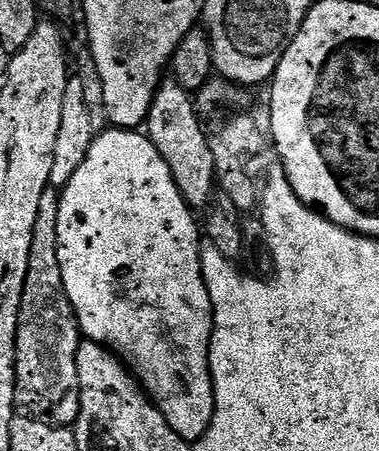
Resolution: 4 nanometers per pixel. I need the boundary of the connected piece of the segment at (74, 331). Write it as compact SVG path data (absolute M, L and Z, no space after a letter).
M49 189L42 193L42 202L38 204L38 221L34 221L34 237L30 241L30 261L26 269L26 281L22 289L22 305L18 313L18 329L16 330L16 406L26 409L29 416L43 419L45 423L55 423L58 427L75 424L80 412L80 386L78 385L78 349L82 342L80 322L76 320L74 309L70 305L70 297L66 297L66 285L62 285L62 265L58 265L58 209L60 208L60 191Z

